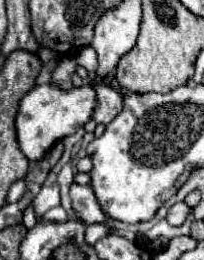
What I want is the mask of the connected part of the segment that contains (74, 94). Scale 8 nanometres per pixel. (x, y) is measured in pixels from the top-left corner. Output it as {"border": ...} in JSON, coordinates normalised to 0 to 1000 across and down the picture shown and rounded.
{"border":[[[260,319],[240,327],[172,327],[93,396],[83,435],[83,535],[93,573],[142,619],[201,612],[289,535],[377,504],[377,488],[417,481],[475,412],[475,358],[446,327],[299,342]]]}

